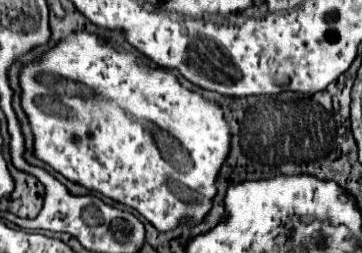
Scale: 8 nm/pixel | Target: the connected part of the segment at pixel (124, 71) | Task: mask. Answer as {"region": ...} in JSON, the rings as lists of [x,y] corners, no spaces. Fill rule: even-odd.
{"region":[[[72,32],[56,42],[54,48],[48,48],[34,62],[20,68],[18,84],[22,90],[20,104],[34,136],[32,154],[38,160],[52,166],[70,182],[140,212],[160,232],[174,230],[180,224],[194,228],[206,218],[216,196],[218,172],[230,154],[232,138],[224,112],[214,100],[182,86],[170,70],[150,68],[134,54],[120,52],[110,40],[94,32]],[[150,126],[174,136],[188,152],[192,164],[174,166],[164,160]]]}

